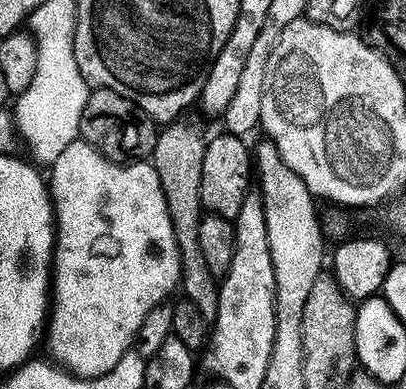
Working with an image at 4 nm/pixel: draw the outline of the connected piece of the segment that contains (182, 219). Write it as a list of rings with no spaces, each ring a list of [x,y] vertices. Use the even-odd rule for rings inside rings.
[[[175,120],[167,122],[159,129],[156,148],[152,155],[152,165],[156,176],[160,176],[160,188],[168,204],[168,216],[172,220],[172,232],[180,252],[182,265],[181,293],[199,309],[200,316],[207,324],[213,324],[218,311],[219,279],[208,272],[208,263],[204,261],[204,252],[200,252],[198,232],[204,213],[200,196],[200,172],[204,172],[204,152],[208,134],[205,134],[194,122]]]

